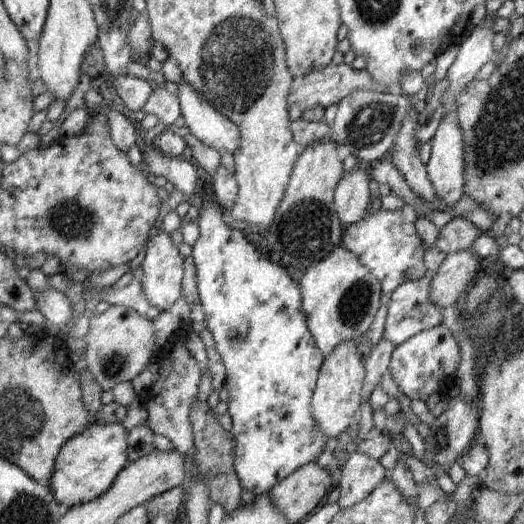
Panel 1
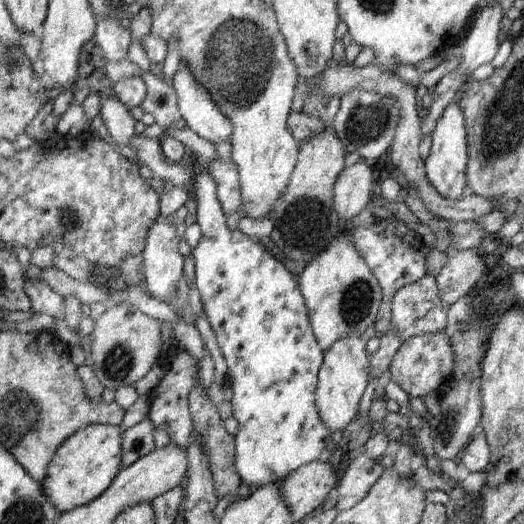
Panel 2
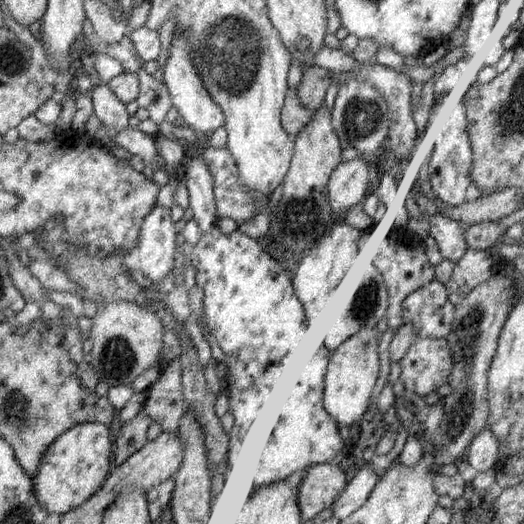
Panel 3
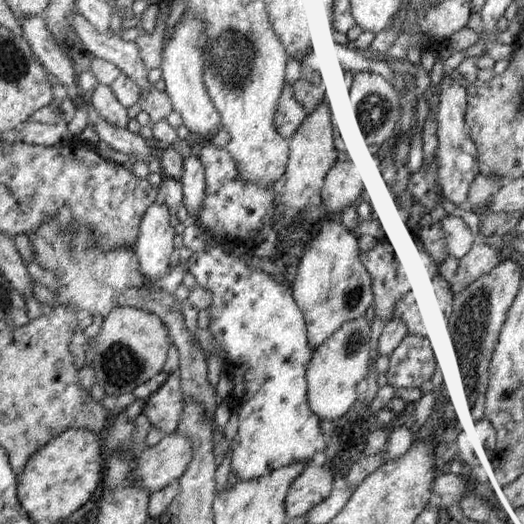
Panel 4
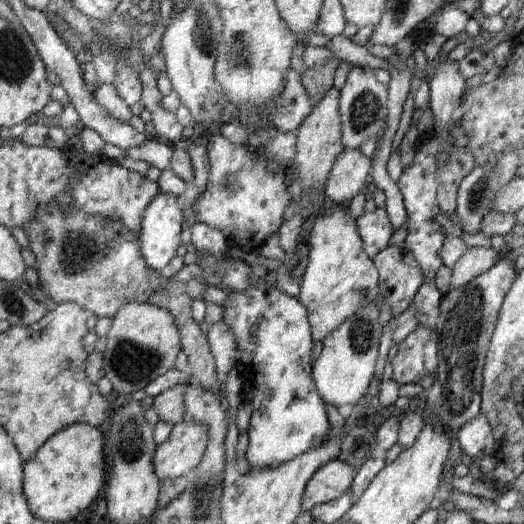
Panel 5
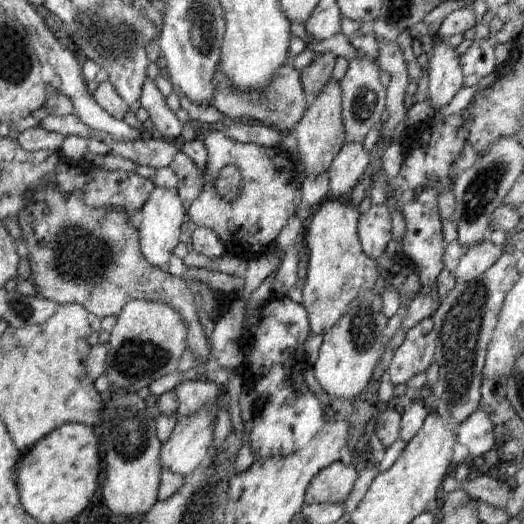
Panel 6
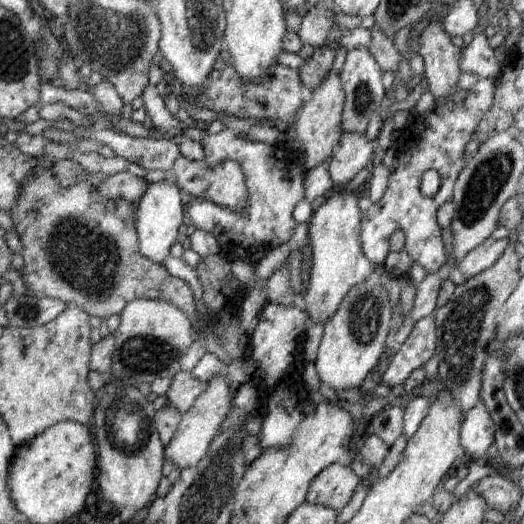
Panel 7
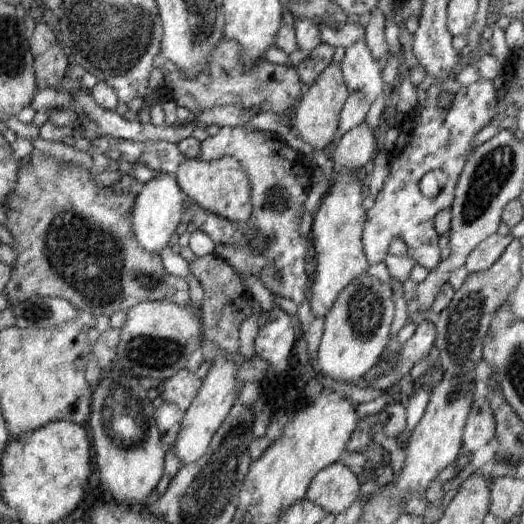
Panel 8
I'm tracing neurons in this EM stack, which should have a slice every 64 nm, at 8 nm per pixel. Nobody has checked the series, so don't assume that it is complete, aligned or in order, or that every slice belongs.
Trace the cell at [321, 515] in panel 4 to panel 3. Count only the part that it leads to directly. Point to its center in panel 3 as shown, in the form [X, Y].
[360, 489]

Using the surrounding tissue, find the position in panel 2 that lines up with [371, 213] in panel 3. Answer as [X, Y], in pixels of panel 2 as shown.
[375, 215]

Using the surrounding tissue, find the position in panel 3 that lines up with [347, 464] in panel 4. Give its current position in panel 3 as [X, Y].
[364, 462]

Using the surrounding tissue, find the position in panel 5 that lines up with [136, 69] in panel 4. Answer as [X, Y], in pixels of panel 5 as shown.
[141, 67]

